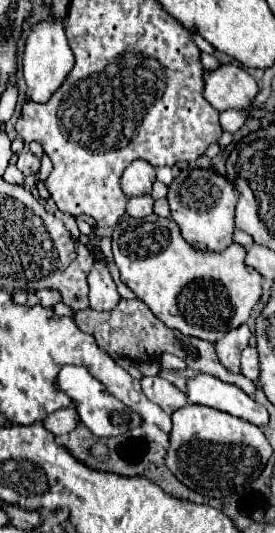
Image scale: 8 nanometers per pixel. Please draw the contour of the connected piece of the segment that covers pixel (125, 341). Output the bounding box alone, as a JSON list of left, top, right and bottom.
[74,299,254,395]

